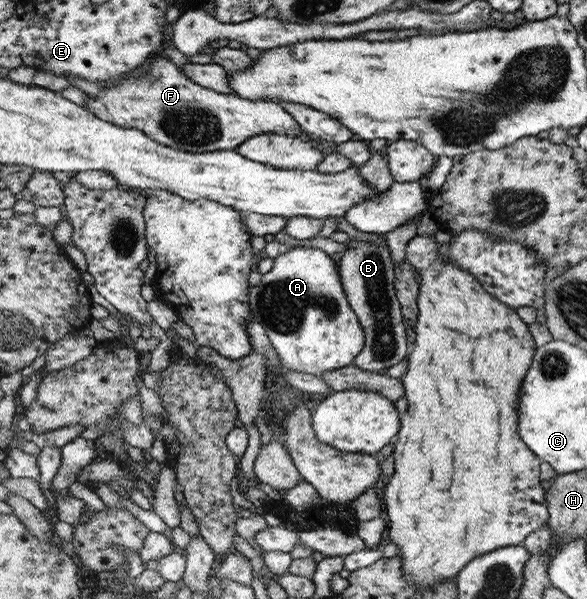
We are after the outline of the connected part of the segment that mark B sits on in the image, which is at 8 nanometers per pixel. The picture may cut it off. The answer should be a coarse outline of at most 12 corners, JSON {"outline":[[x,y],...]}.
{"outline":[[352,240],[343,292],[366,336],[353,364],[385,373],[407,354],[387,245]]}

